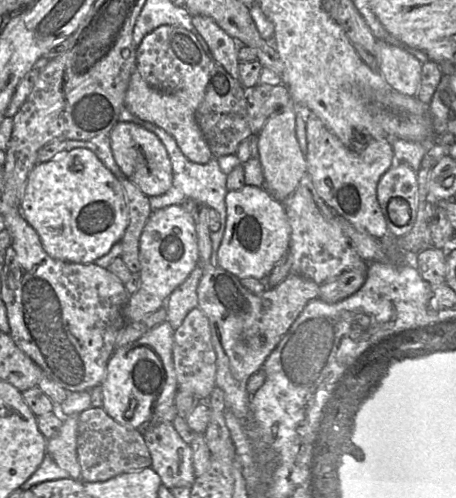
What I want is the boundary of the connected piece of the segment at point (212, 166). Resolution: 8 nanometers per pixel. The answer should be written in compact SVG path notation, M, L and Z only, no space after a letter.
M142 120L142 127L155 133L164 144L169 155L173 181L171 187L163 194L149 197L150 207L152 211L161 209L173 204L180 204L184 199L191 198L196 203L202 202L208 207L215 209L220 217L220 227L218 231L210 232L211 239L211 258L212 265L217 266L217 251L221 244L226 224L226 204L225 197L228 192L226 187L227 174L225 174L216 157L212 157L207 163L199 164L190 161L179 148L175 138L159 126Z

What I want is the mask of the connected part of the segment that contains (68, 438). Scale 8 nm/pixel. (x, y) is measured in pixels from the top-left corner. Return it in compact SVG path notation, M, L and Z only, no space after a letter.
M78 415L64 417L59 434L47 440L47 452L74 480L81 479L81 467L77 457L77 425Z

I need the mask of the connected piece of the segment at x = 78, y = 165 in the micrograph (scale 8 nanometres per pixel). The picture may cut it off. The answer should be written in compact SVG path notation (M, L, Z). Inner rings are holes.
M74 148L56 154L51 160L37 163L30 171L23 196L20 201L20 210L27 223L37 232L44 251L53 259L72 263L93 263L108 253L111 247L120 242L128 226L128 207L125 201L124 189L120 181L107 169L100 159L89 149Z

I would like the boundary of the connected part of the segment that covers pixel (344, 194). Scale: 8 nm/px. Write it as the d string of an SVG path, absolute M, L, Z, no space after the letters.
M313 113L307 117L307 172L319 196L357 229L375 238L387 235L385 217L377 199L380 178L395 163L393 146L387 136L373 139L361 152L348 149Z

